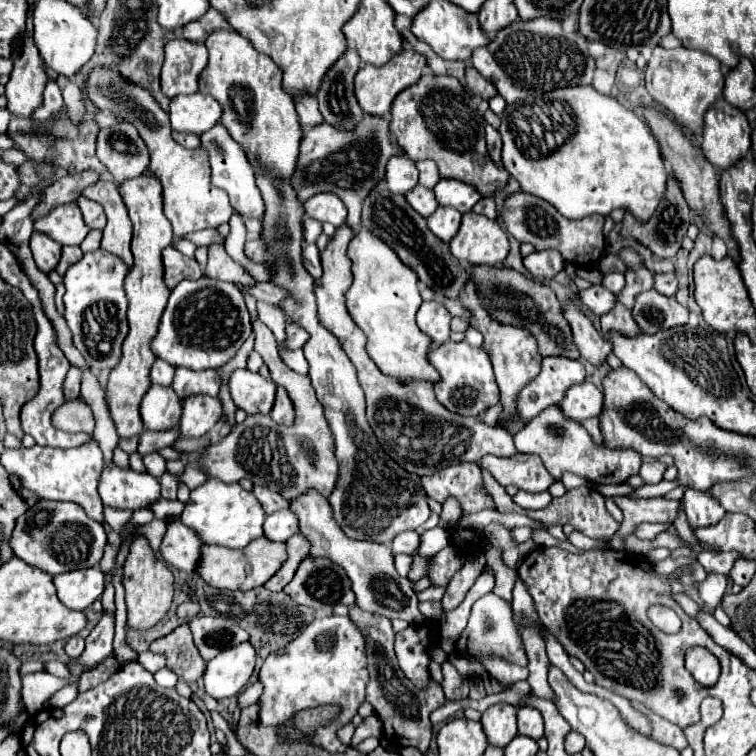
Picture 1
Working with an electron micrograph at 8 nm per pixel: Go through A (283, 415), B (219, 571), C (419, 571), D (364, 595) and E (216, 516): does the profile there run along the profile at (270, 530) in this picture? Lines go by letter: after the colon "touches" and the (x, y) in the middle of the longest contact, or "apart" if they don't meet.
A: apart
B: touches (273, 540)
C: apart
D: touches (295, 516)
E: touches (263, 524)

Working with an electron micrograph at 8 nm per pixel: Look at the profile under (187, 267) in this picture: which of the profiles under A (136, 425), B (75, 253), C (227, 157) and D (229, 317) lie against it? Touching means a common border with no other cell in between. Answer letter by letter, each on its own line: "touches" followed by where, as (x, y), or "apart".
A: touches (163, 268)
B: apart
C: apart
D: touches (187, 278)

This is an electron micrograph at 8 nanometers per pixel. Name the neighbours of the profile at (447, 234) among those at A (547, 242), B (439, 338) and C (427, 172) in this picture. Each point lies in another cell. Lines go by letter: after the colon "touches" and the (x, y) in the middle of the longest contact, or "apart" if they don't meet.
A: apart
B: apart
C: apart

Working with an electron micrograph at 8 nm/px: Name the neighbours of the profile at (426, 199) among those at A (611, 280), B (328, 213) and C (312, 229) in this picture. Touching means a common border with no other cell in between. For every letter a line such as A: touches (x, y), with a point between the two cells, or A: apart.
A: apart
B: apart
C: apart

